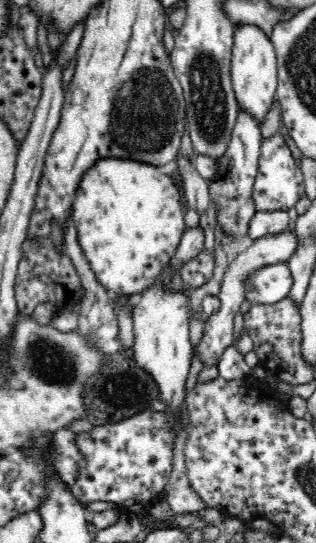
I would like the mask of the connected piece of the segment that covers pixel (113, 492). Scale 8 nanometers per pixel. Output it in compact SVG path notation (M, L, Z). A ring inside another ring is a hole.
M140 412L131 418L113 424L93 425L89 432L81 432L76 436L77 448L83 455L77 482L70 488L73 498L87 509L88 502L111 502L121 507L134 505L149 508L153 502L164 500L165 486L168 486L173 468L173 447L175 443L174 420L168 412Z

